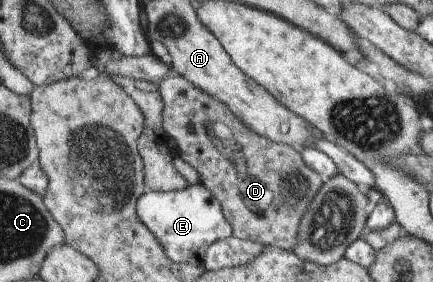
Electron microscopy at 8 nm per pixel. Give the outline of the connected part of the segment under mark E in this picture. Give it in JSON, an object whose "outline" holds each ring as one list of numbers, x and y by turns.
{"outline":[[200,183,187,184,176,191,142,193,135,205,140,223,156,238,164,257,177,264,200,265,208,246,232,235,232,227,221,211,221,205]]}

